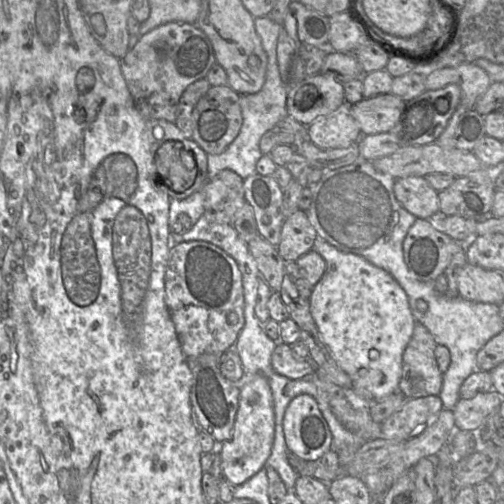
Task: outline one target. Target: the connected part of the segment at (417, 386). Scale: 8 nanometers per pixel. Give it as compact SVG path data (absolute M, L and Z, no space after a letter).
M416 322L402 356L402 375L398 386L398 391L406 399L439 396L443 373L435 358L436 346L430 331L422 323Z

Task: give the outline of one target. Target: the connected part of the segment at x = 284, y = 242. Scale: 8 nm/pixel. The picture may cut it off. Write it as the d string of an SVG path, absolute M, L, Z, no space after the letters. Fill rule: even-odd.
M298 209L283 223L278 252L286 262L297 261L313 249L317 235L306 212Z

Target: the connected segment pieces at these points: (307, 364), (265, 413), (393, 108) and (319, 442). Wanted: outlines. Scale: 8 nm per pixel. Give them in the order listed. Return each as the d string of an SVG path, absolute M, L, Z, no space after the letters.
M277 342L271 364L275 372L289 379L312 376L316 368L310 359L296 359L291 346L282 342Z
M244 373L232 437L218 446L226 480L238 486L259 472L271 454L274 435L274 401L269 382L262 374Z
M392 93L379 94L349 105L350 115L357 121L362 136L390 132L397 124L406 101Z
M309 394L291 400L284 414L283 431L288 450L305 461L318 461L333 448L330 428Z

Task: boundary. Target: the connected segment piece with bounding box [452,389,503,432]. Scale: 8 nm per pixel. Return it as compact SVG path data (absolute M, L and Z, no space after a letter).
M494 389L470 399L459 398L453 408L456 429L475 431L492 411L498 411L502 396Z

